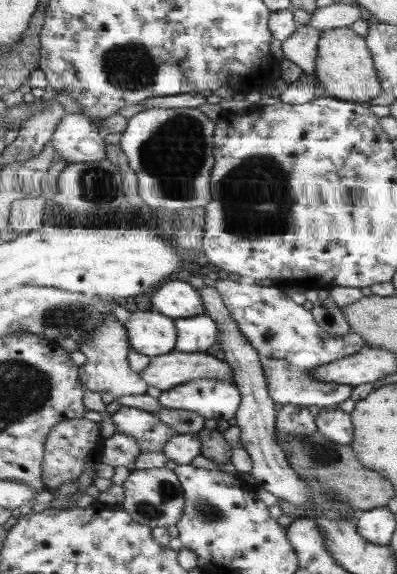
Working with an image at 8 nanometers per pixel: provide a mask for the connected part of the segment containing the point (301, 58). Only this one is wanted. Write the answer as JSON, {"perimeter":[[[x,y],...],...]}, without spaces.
{"perimeter":[[[302,25],[291,35],[291,38],[282,41],[282,50],[285,58],[298,64],[307,75],[316,72],[318,44],[323,30],[315,30],[308,25]]]}

